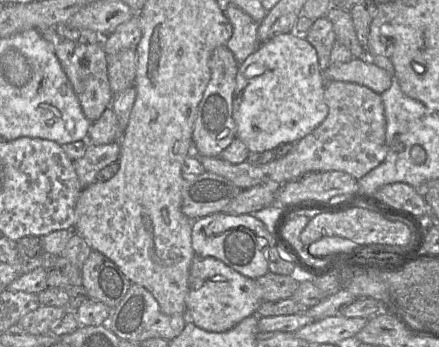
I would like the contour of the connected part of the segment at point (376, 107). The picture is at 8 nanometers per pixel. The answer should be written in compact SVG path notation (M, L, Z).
M336 81L326 82L324 100L328 106L328 115L325 120L310 134L299 140L294 149L283 158L275 159L265 165L252 165L247 162L230 164L219 157L199 156L194 150L191 151L191 155L197 157L206 172L226 178L241 190L266 183L283 185L311 172L345 172L359 180L380 165L387 154L386 119L381 96L365 86L352 82Z

